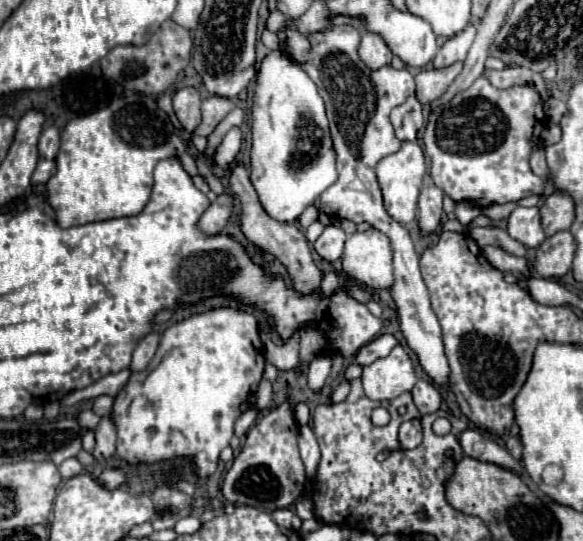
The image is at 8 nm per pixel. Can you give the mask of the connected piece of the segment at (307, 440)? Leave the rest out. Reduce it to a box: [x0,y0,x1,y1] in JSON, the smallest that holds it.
[299,425,321,479]

